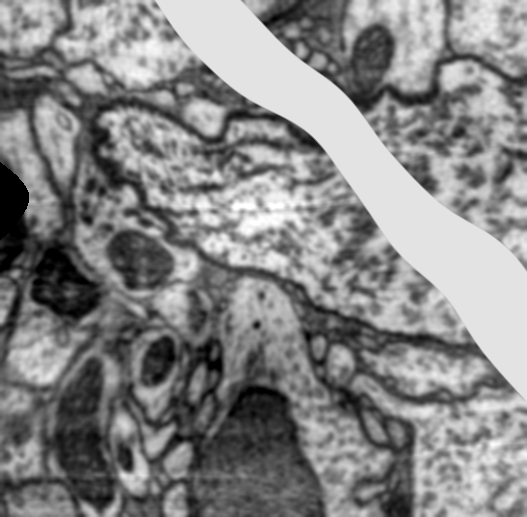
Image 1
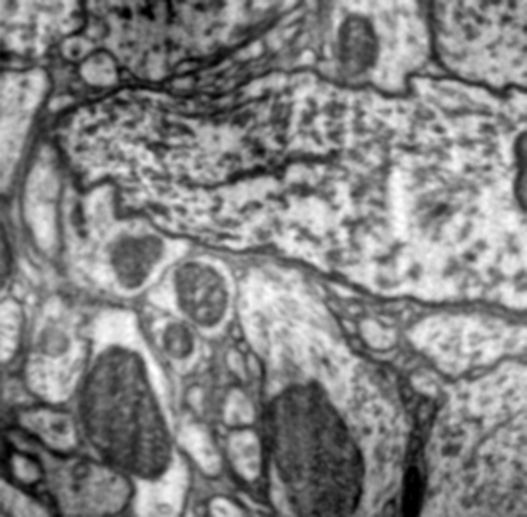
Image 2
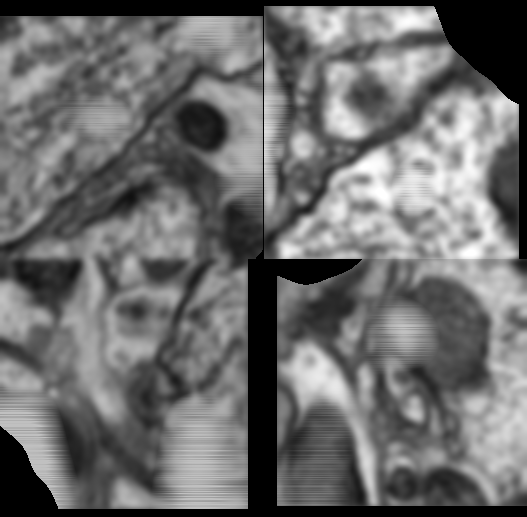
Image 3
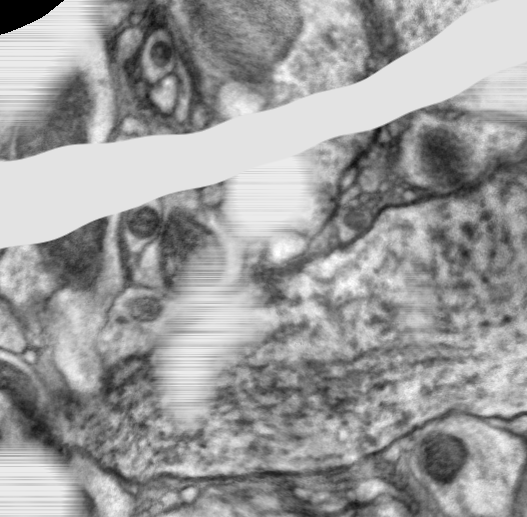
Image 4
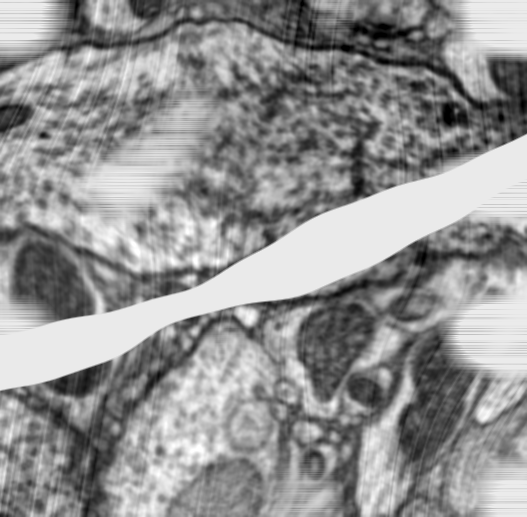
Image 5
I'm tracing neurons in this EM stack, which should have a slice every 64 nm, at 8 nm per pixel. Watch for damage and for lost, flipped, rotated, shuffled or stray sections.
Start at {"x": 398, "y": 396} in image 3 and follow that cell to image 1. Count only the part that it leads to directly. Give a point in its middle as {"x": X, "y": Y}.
{"x": 175, "y": 511}

